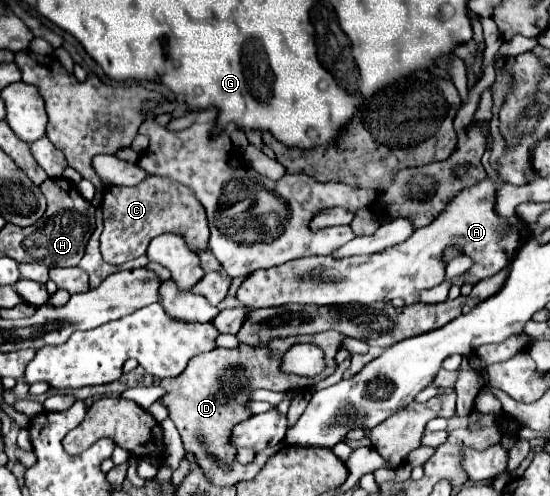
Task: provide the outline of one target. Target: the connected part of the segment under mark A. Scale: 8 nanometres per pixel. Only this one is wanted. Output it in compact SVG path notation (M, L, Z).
M485 177L483 181L459 191L445 207L445 211L435 217L435 221L431 221L423 229L417 229L407 241L395 245L393 249L337 261L333 257L305 257L287 261L271 269L259 269L243 281L237 291L237 299L251 309L255 307L255 301L269 301L269 305L337 305L377 303L401 297L405 303L415 303L419 291L445 281L443 253L447 247L455 247L459 253L467 255L473 261L473 265L463 275L451 279L451 285L477 285L479 281L489 279L501 269L509 267L517 249L523 245L509 243L511 237L531 237L531 233L527 233L527 227L525 233L521 231L521 219L517 215L501 217L495 213L495 195L497 183L491 177Z

